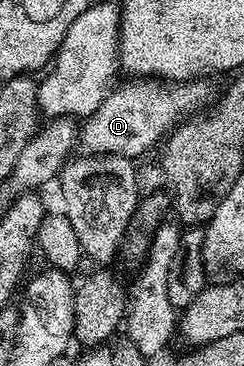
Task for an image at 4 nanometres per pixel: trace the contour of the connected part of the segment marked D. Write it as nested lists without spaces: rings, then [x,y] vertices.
[[[142,76],[126,81],[126,85],[112,88],[101,105],[94,110],[94,113],[84,118],[77,135],[79,147],[80,149],[82,147],[81,151],[84,154],[88,156],[119,155],[132,161],[136,160],[156,144],[157,147],[181,122],[202,112],[205,109],[203,107],[215,95],[210,85],[212,82],[207,79],[192,79],[189,82],[173,83],[168,80],[156,79],[154,76]]]

